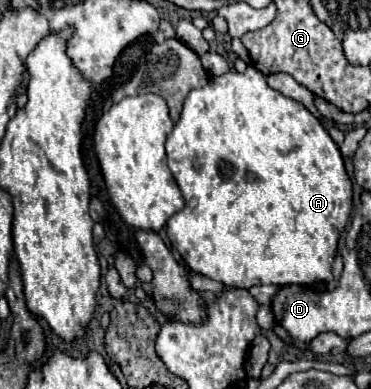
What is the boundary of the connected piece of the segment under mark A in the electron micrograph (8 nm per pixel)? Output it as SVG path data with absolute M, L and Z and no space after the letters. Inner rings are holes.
M247 66L247 70L243 74L231 70L229 74L213 76L207 82L207 86L191 90L191 94L185 98L179 122L175 124L173 132L167 136L167 158L169 158L169 168L177 180L177 186L183 192L185 210L179 214L173 214L167 220L165 229L171 246L179 254L183 252L181 256L195 272L199 272L207 278L213 278L217 282L223 282L225 286L245 288L245 290L259 286L259 284L309 286L313 282L333 280L331 264L333 264L333 258L337 252L339 234L345 230L349 216L351 216L351 180L345 172L343 156L341 156L337 144L327 134L327 130L321 126L321 122L301 102L283 96L279 90L269 88L265 76L259 70L255 70L253 66Z

